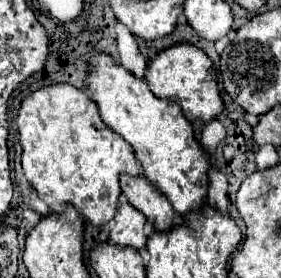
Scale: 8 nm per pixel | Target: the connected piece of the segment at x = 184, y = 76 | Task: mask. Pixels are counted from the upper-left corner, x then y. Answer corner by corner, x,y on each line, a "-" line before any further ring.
176,44
172,48
160,52
156,56
156,60
148,64
144,78
154,96
180,104
184,110
184,116
190,122
194,122
194,120
210,122
224,108
220,92
218,92
216,70
212,66
212,60
192,44

